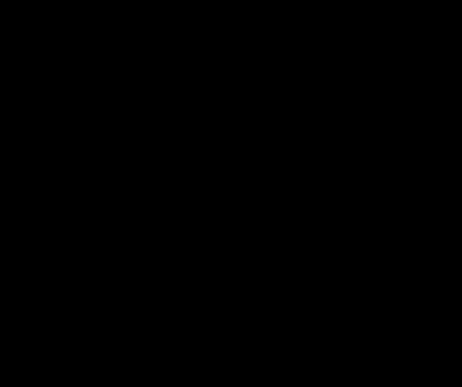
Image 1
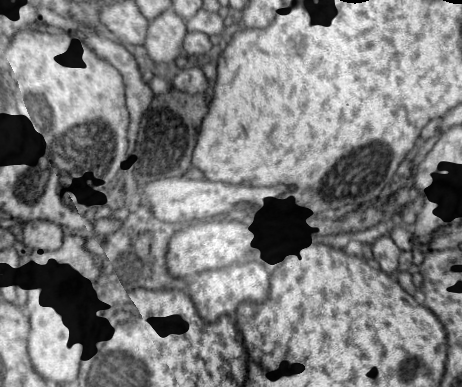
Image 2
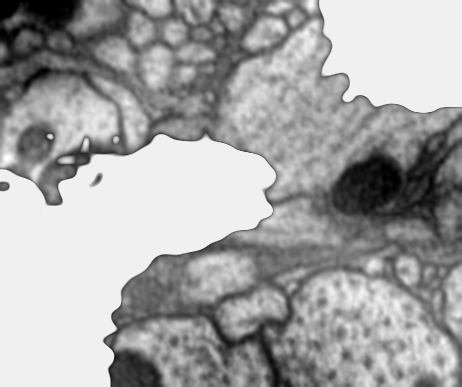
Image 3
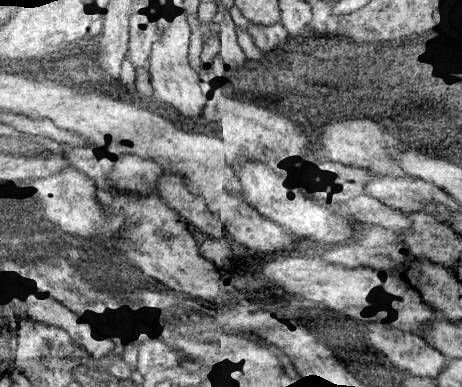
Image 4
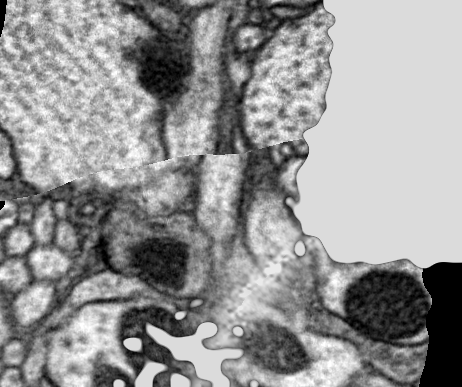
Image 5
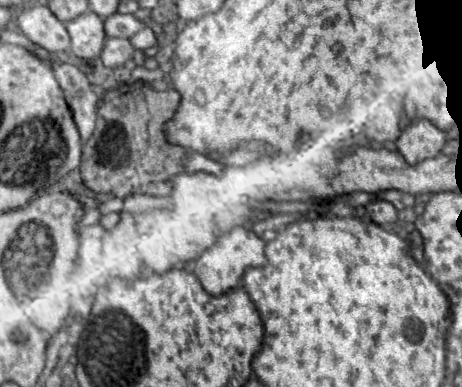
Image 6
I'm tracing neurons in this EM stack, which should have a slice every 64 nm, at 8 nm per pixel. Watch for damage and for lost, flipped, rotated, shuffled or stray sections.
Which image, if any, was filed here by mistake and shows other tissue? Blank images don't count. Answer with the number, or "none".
4

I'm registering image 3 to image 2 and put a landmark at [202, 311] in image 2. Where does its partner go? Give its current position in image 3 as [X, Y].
[226, 335]

